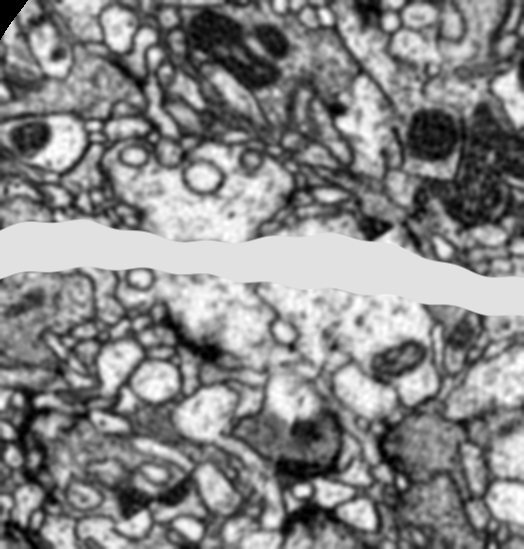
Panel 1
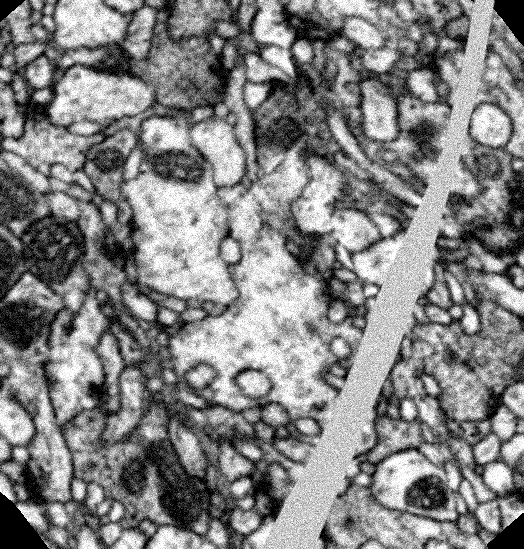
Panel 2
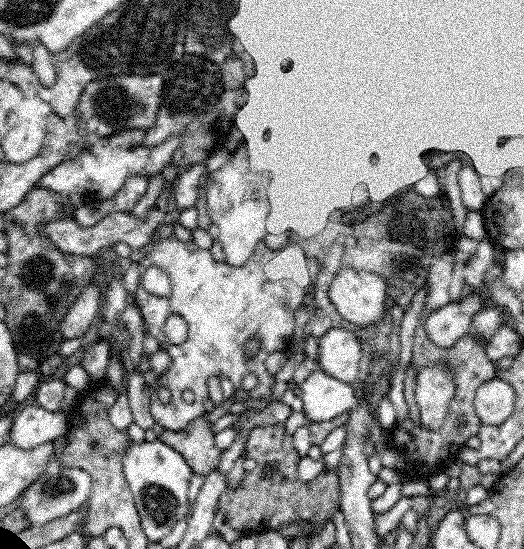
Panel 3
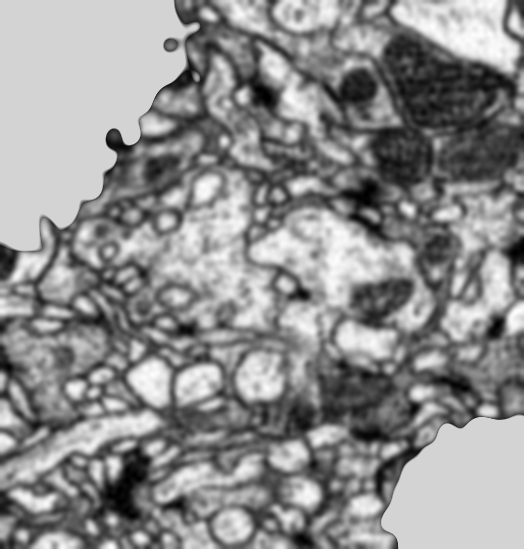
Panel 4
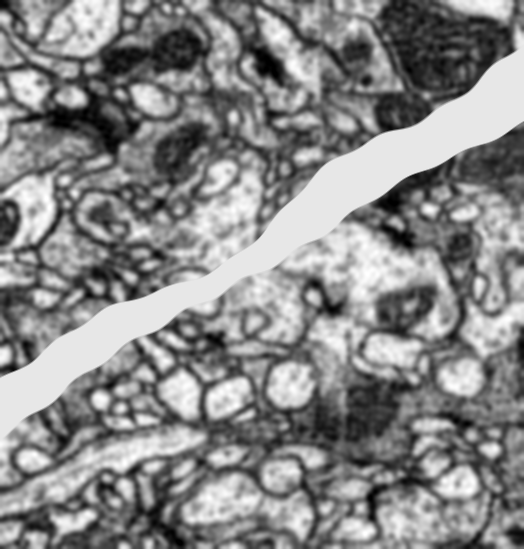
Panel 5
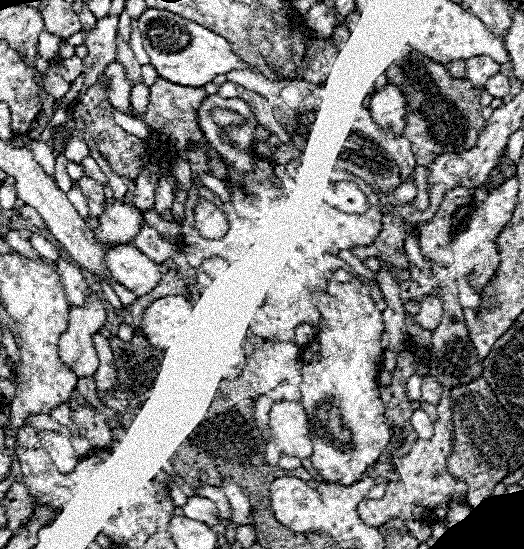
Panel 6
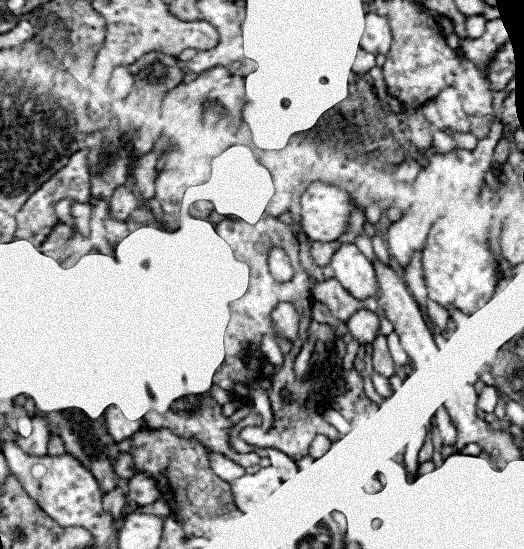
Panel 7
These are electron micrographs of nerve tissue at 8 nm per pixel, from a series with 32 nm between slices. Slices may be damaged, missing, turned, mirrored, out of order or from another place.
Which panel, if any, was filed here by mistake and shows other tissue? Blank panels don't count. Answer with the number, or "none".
none

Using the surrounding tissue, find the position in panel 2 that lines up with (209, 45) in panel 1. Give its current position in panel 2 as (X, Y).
(191, 489)

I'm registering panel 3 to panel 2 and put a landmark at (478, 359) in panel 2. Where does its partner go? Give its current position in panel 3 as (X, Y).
(283, 491)

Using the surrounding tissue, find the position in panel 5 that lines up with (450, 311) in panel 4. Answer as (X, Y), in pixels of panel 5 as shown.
(475, 319)

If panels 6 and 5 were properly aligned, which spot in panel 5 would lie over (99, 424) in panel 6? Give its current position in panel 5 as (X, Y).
(348, 482)

